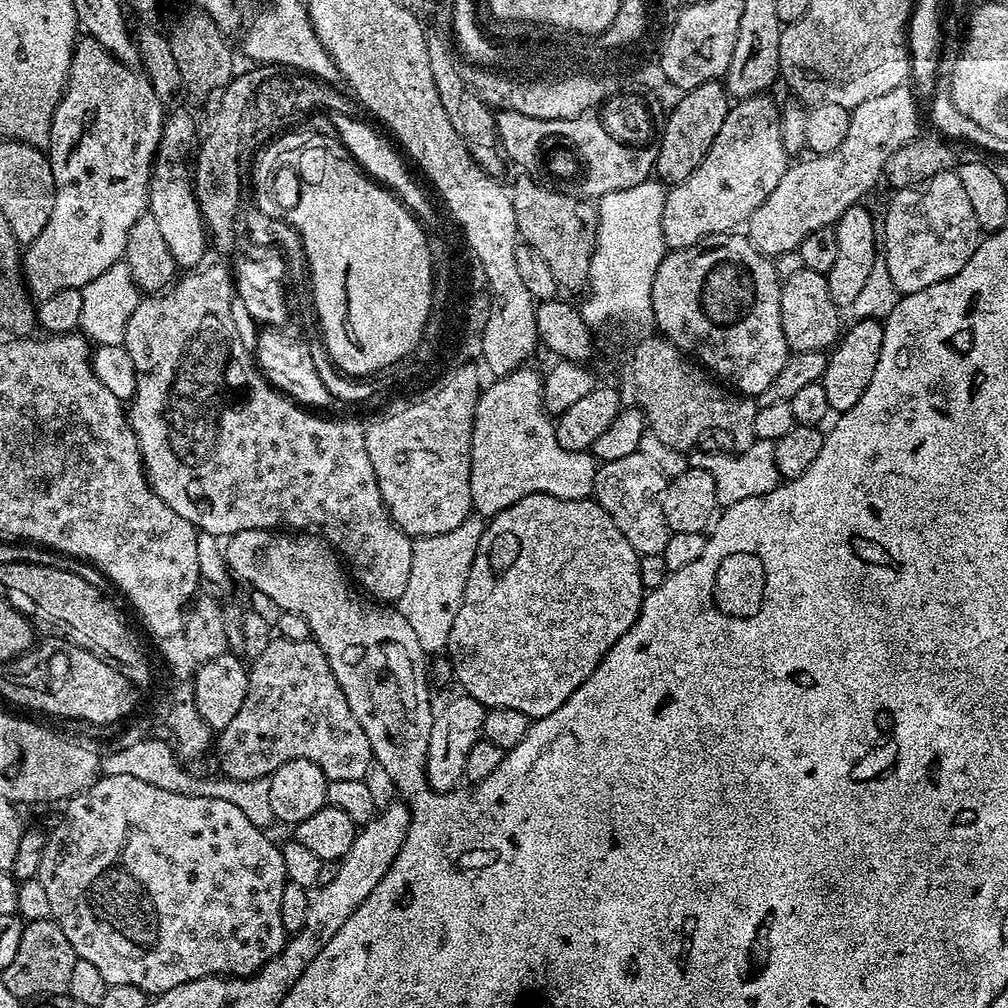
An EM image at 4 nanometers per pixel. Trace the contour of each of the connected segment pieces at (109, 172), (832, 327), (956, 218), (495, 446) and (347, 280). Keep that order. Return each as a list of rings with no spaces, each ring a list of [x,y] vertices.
[[[77,39],[68,71],[68,85],[52,115],[46,145],[56,187],[54,210],[42,234],[38,234],[38,238],[22,252],[24,282],[37,301],[44,301],[63,288],[85,288],[94,282],[94,278],[123,261],[130,226],[145,215],[148,206],[152,159],[156,157],[166,119],[164,108],[165,101],[158,98],[143,71],[114,58],[94,39]]]
[[[809,268],[798,270],[791,278],[786,278],[780,286],[782,302],[782,334],[786,334],[786,342],[792,352],[802,350],[831,349],[842,335],[840,324],[841,309],[830,298],[828,277],[823,272],[815,272]]]
[[[945,170],[934,174],[922,185],[898,188],[891,194],[892,201],[884,212],[884,224],[882,220],[882,257],[894,286],[901,294],[909,296],[918,290],[926,290],[926,286],[934,286],[934,282],[954,278],[954,274],[970,262],[982,239],[982,229],[978,218],[974,218],[974,209],[962,187],[962,178],[955,171]]]
[[[532,366],[517,368],[516,371],[509,376],[501,376],[491,381],[493,384],[483,389],[480,393],[480,400],[476,404],[476,417],[474,418],[474,426],[472,427],[472,449],[470,450],[470,494],[472,495],[473,509],[481,517],[491,518],[500,513],[504,508],[514,506],[514,502],[518,502],[523,496],[529,496],[535,492],[542,494],[550,494],[554,498],[562,498],[563,500],[586,500],[593,495],[596,487],[596,470],[598,461],[591,451],[587,452],[571,452],[566,450],[558,442],[558,434],[553,417],[544,410],[544,381],[540,375],[532,369]]]
[[[308,142],[300,149],[298,163],[304,185],[298,189],[299,200],[290,212],[290,222],[304,243],[312,288],[310,300],[315,304],[328,355],[343,373],[366,378],[369,372],[383,373],[380,362],[408,352],[416,340],[418,322],[423,321],[428,300],[428,252],[424,252],[424,236],[416,232],[416,224],[392,204],[393,193],[336,148]]]

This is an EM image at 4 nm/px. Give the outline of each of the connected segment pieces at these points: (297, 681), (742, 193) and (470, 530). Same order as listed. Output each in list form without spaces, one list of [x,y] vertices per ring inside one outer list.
[[[274,638],[262,654],[254,657],[248,670],[246,702],[242,702],[242,710],[238,710],[230,726],[219,729],[214,740],[214,756],[215,752],[224,771],[221,773],[230,780],[267,778],[278,766],[291,760],[314,762],[328,780],[362,780],[374,767],[370,738],[366,738],[366,730],[358,726],[358,718],[354,718],[354,710],[350,710],[346,694],[342,694],[338,678],[334,678],[326,654],[311,638],[302,641]]]
[[[761,94],[736,100],[698,170],[681,184],[667,189],[662,236],[669,249],[694,246],[715,232],[730,232],[747,225],[754,210],[770,198],[774,186],[778,186],[782,174],[786,174],[790,157],[782,146],[780,109],[770,97]]]
[[[473,514],[454,530],[446,534],[434,534],[413,539],[412,561],[410,562],[410,582],[398,601],[398,611],[418,634],[418,642],[425,653],[443,653],[448,646],[450,629],[458,606],[462,606],[462,594],[466,590],[466,578],[478,550],[478,542],[486,530],[486,524],[479,515]]]

